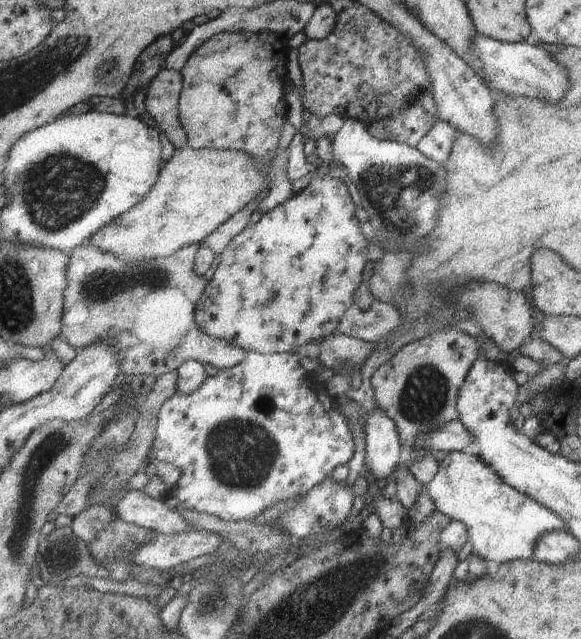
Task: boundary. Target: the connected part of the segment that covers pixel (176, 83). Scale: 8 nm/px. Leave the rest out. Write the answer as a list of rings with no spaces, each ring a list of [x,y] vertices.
[[[162,69],[158,76],[154,77],[151,86],[147,88],[144,99],[146,110],[158,124],[158,128],[165,132],[167,138],[175,149],[188,149],[190,147],[189,135],[181,123],[181,111],[179,110],[181,94],[183,91],[183,74],[176,69]]]

